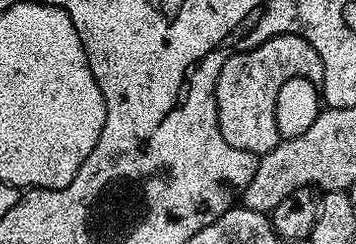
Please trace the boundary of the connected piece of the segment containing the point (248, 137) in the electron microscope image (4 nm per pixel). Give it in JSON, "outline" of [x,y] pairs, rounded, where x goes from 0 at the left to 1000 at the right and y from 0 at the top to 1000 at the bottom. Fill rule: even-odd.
{"outline":[[[795,135],[761,156],[730,148],[713,164],[677,164],[666,205],[635,238],[604,348],[604,422],[612,434],[621,557],[669,619],[694,619],[719,639],[756,627],[789,578],[784,516],[775,508],[775,426],[789,361],[817,332],[865,336],[896,361],[904,357],[913,303],[919,275],[902,254],[902,230],[890,225],[890,205],[868,180],[862,156],[840,139]]]}

